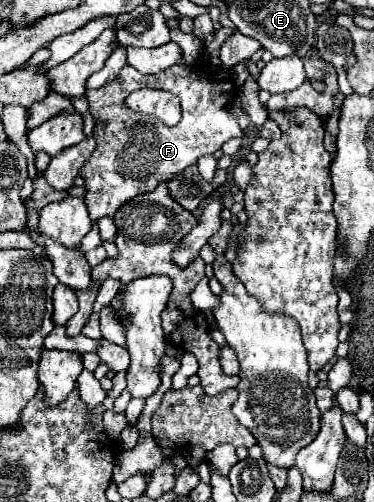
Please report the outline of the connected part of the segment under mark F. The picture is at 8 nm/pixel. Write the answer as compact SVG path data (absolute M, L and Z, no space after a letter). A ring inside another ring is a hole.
M234 33L220 47L220 67L212 67L206 61L188 65L184 59L180 59L178 65L172 65L162 73L142 75L134 67L126 65L114 81L102 85L100 89L86 91L90 113L96 117L96 149L82 165L80 175L86 189L84 203L92 223L98 223L102 217L112 217L136 195L152 193L160 183L180 175L186 167L194 165L200 155L212 155L218 151L224 141L232 137L244 137L236 117L230 113L230 103L236 95L230 69L240 61L250 59L258 49L258 41ZM142 87L170 91L180 97L182 119L176 127L162 125L158 117L142 117L142 113L126 109L124 99Z

